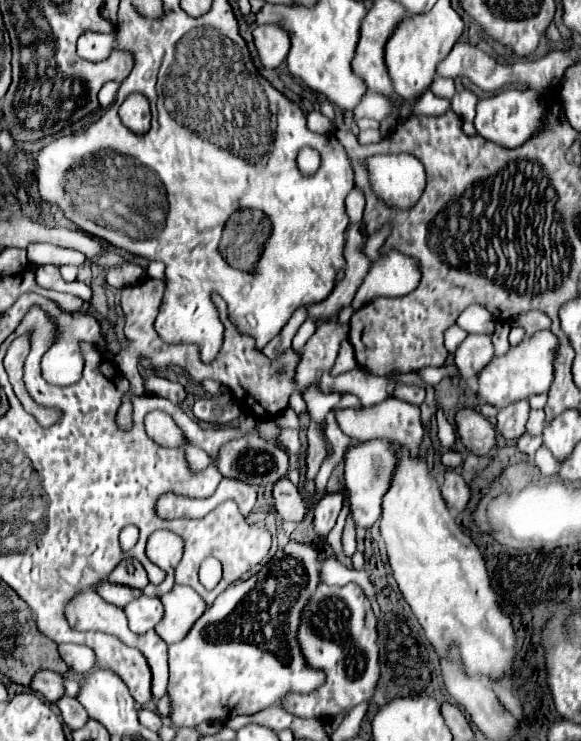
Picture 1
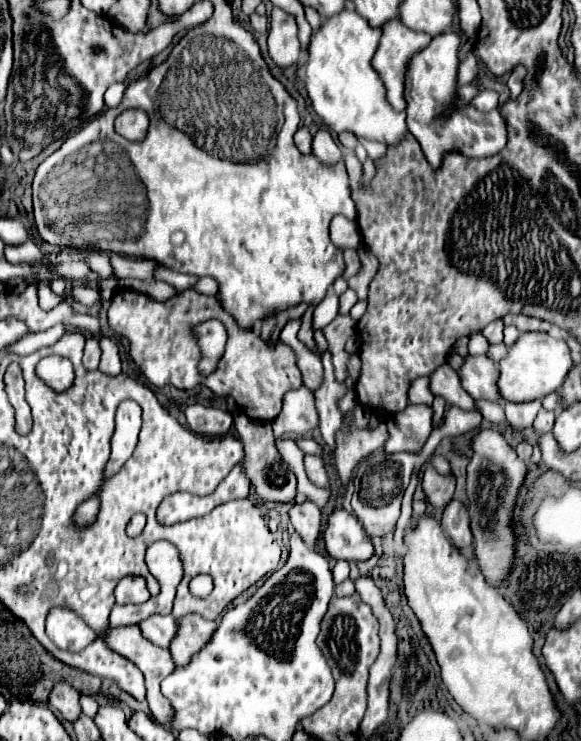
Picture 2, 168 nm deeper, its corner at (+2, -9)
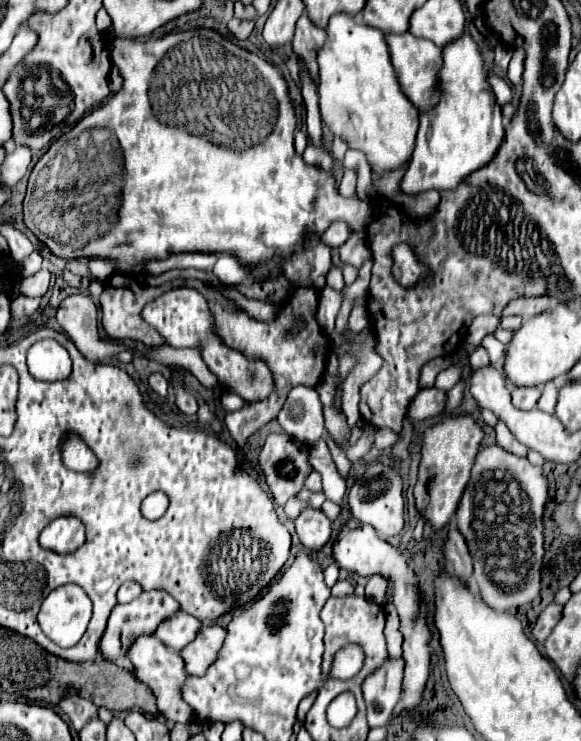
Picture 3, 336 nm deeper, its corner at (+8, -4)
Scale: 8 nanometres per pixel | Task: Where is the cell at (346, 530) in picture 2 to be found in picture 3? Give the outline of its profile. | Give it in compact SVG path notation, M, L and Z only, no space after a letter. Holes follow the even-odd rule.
M348 520L338 536L332 540L332 552L334 560L338 562L340 568L348 572L356 572L360 576L372 576L372 574L382 574L392 582L392 604L396 606L400 614L400 632L404 634L404 654L402 658L406 660L406 672L404 672L404 684L402 684L402 700L398 702L394 716L400 714L402 710L412 710L418 706L424 684L428 680L428 664L430 664L430 648L428 638L430 632L426 628L426 616L420 616L420 596L416 588L416 578L412 570L408 568L406 560L398 552L398 548L392 548L388 542L378 538L378 534L372 530L368 524L360 524L358 520Z

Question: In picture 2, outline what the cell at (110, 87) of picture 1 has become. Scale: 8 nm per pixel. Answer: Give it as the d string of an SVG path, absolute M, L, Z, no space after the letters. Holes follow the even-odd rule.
M116 83L116 85L108 87L108 91L106 91L106 97L104 97L104 101L106 101L106 107L116 107L116 105L122 101L124 89L126 89L126 85L124 85L124 83Z

